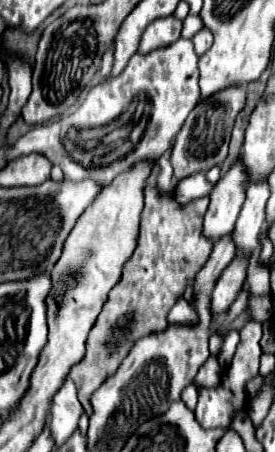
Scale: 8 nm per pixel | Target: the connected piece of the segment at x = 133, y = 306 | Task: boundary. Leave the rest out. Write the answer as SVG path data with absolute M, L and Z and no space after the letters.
M154 165L144 189L146 205L142 211L138 247L128 261L122 279L110 291L110 297L88 335L86 355L70 371L70 377L78 387L78 399L88 415L90 395L102 385L102 381L106 381L110 373L114 373L114 369L118 369L126 353L140 337L154 331L164 331L168 327L168 311L184 295L186 287L194 285L196 273L204 267L212 253L214 243L202 233L202 221L210 199L200 197L190 205L180 205L174 197L162 197L158 193L156 175L158 165Z

